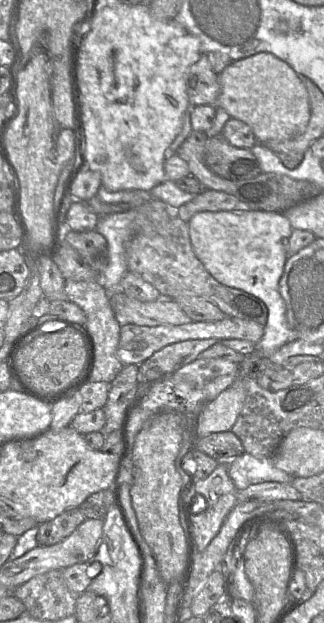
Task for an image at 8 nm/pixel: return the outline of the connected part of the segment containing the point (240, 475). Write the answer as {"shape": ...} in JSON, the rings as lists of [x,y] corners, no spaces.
{"shape":[[[244,452],[228,465],[228,474],[236,490],[263,482],[291,483],[294,477],[276,468],[268,458],[256,458]]]}

